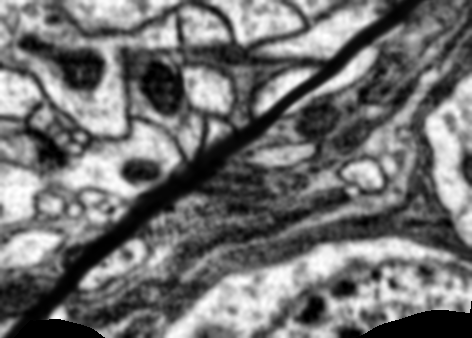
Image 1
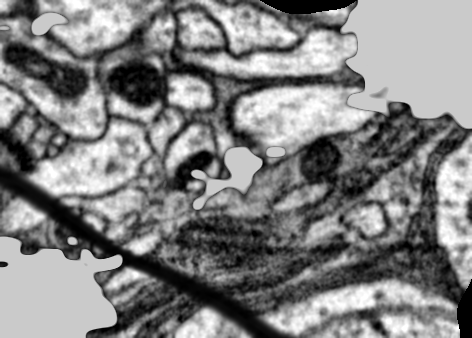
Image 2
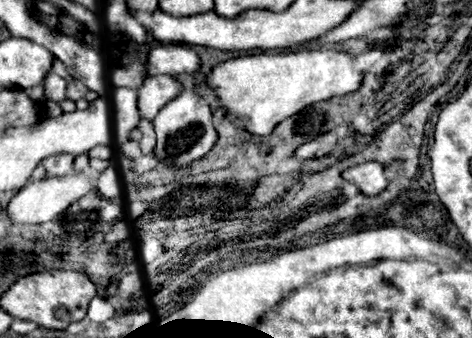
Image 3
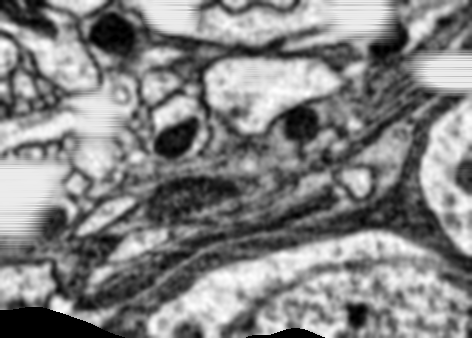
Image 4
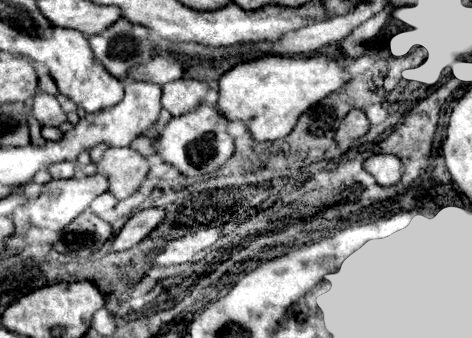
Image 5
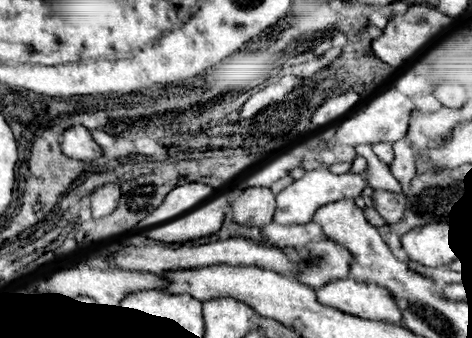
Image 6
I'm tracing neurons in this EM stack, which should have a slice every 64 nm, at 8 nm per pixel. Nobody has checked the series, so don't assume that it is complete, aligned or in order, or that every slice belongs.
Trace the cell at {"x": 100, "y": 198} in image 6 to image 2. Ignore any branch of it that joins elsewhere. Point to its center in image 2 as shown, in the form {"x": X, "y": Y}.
{"x": 309, "y": 195}

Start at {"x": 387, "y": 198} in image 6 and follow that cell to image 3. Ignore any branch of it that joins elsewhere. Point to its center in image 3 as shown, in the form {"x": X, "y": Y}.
{"x": 55, "y": 88}

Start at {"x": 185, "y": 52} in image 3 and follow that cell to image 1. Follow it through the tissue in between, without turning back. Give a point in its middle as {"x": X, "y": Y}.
{"x": 206, "y": 90}

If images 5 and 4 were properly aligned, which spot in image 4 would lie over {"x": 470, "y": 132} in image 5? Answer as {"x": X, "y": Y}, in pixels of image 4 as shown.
{"x": 443, "y": 153}

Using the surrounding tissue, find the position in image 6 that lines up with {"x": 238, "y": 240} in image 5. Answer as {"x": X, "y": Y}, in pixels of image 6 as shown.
{"x": 233, "y": 94}

